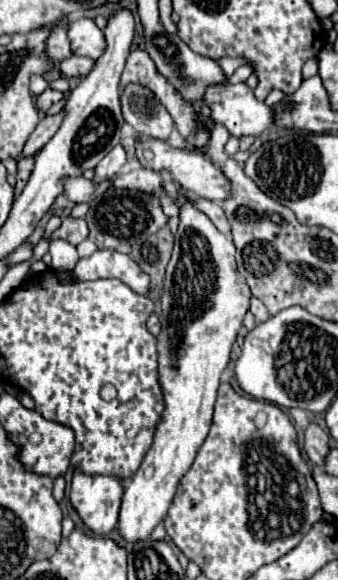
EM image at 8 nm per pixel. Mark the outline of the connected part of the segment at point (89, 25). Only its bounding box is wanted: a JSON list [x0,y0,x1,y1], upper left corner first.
[68,19,106,59]

